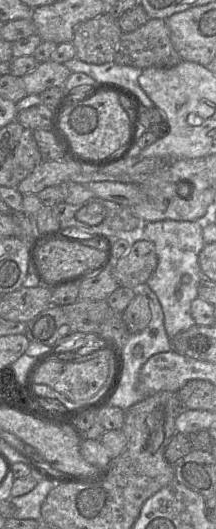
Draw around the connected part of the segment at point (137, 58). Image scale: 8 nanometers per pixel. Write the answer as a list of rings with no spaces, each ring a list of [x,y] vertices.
[[[150,18],[120,38],[114,61],[121,65],[146,68],[170,68],[182,59],[175,50],[166,19]]]

